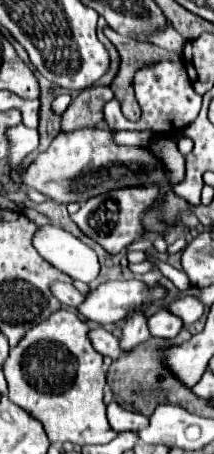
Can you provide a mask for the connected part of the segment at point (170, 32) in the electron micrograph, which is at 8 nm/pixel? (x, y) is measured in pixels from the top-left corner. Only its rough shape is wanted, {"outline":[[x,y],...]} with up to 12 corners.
{"outline":[[167,26],[161,34],[151,36],[149,42],[181,52],[185,40],[177,30]]}

